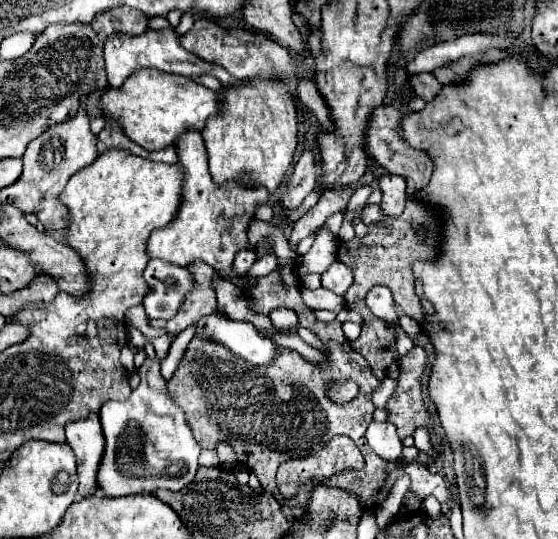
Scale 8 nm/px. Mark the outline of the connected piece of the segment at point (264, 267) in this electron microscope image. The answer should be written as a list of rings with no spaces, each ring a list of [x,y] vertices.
[[[267,253],[263,257],[258,258],[251,267],[248,275],[251,277],[263,277],[272,272],[278,266],[278,260],[274,253]]]

